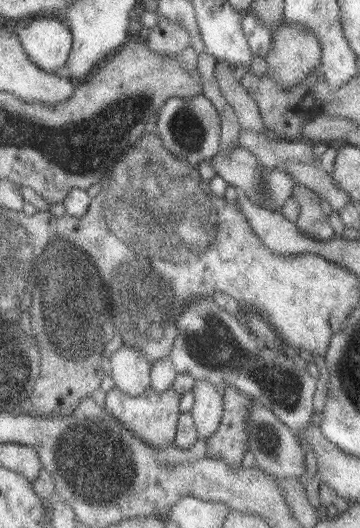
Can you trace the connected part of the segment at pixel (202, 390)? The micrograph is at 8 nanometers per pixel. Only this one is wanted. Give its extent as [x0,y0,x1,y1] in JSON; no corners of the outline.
[188,380,222,440]

